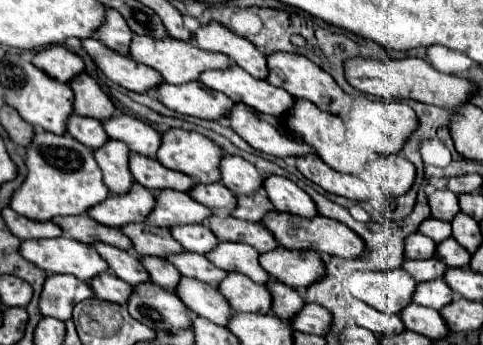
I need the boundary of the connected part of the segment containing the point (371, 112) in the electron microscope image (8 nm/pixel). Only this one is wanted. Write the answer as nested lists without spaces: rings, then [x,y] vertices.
[[[366,95],[354,97],[352,113],[344,119],[348,141],[360,149],[374,151],[378,155],[390,157],[404,149],[404,143],[410,139],[410,135],[418,129],[418,117],[408,105],[400,103],[386,103],[380,99],[370,99]]]

